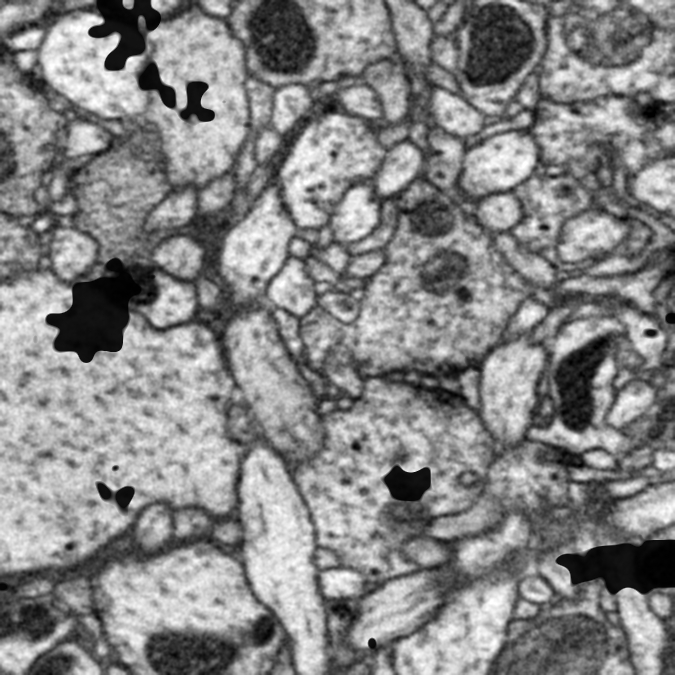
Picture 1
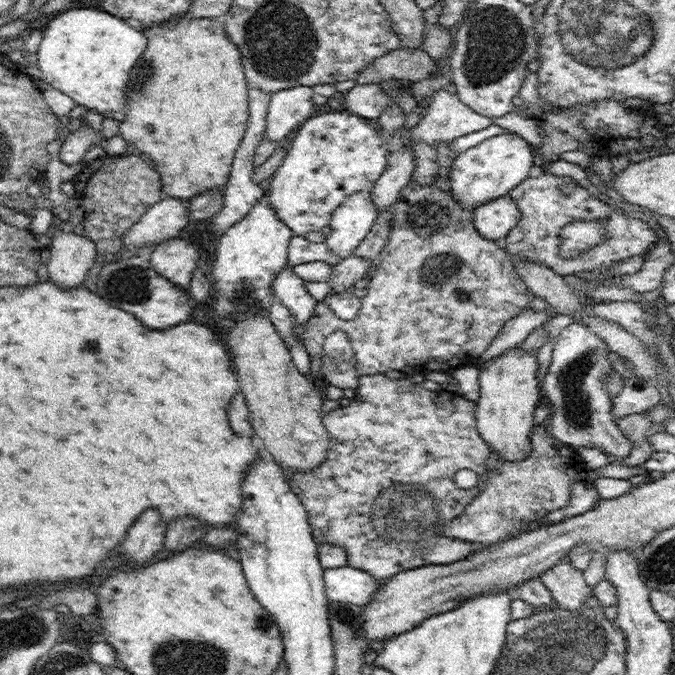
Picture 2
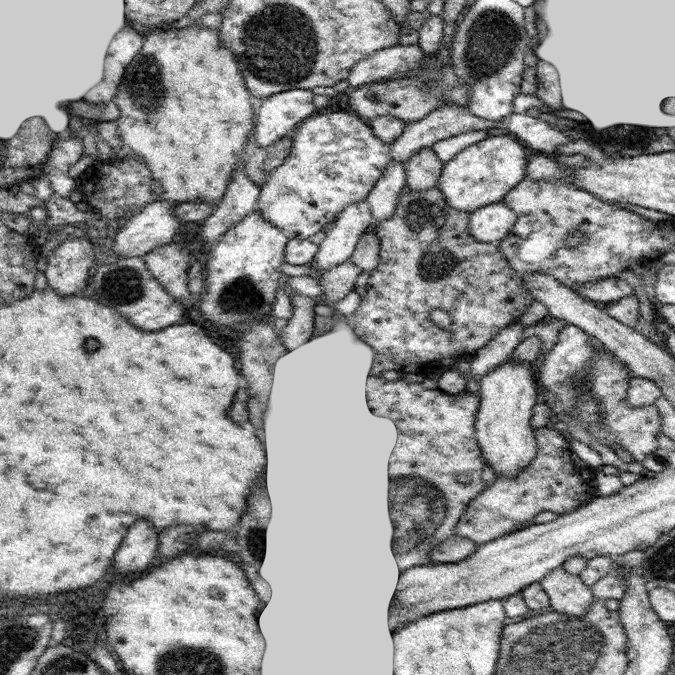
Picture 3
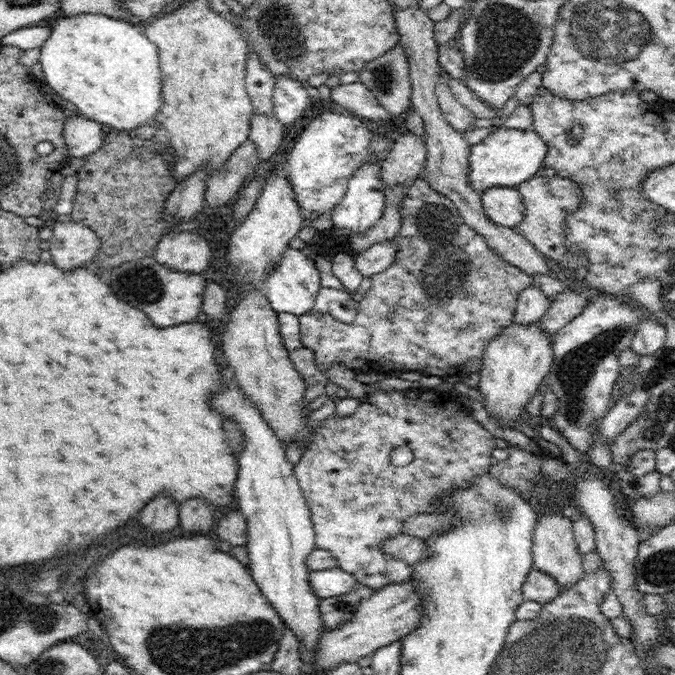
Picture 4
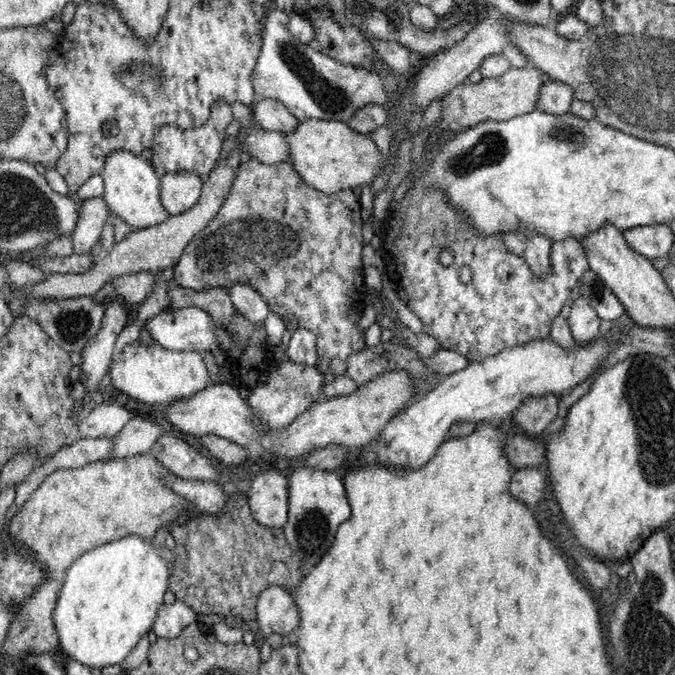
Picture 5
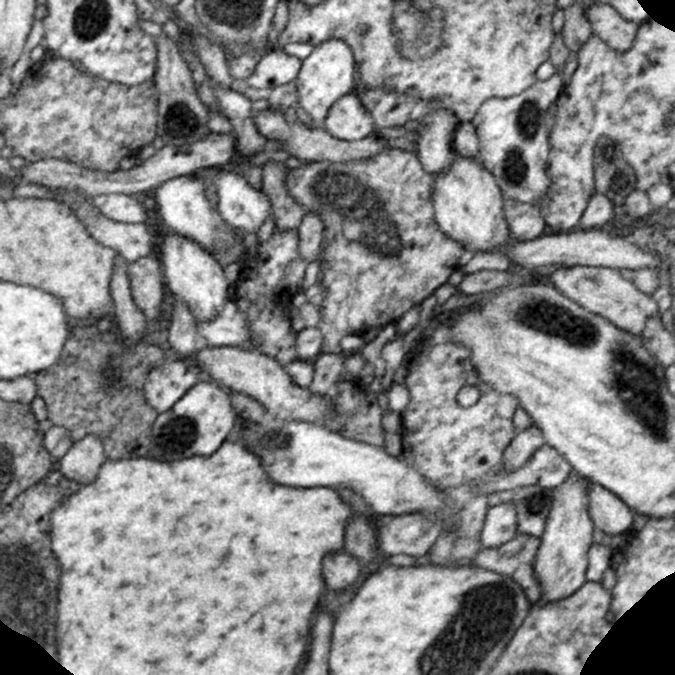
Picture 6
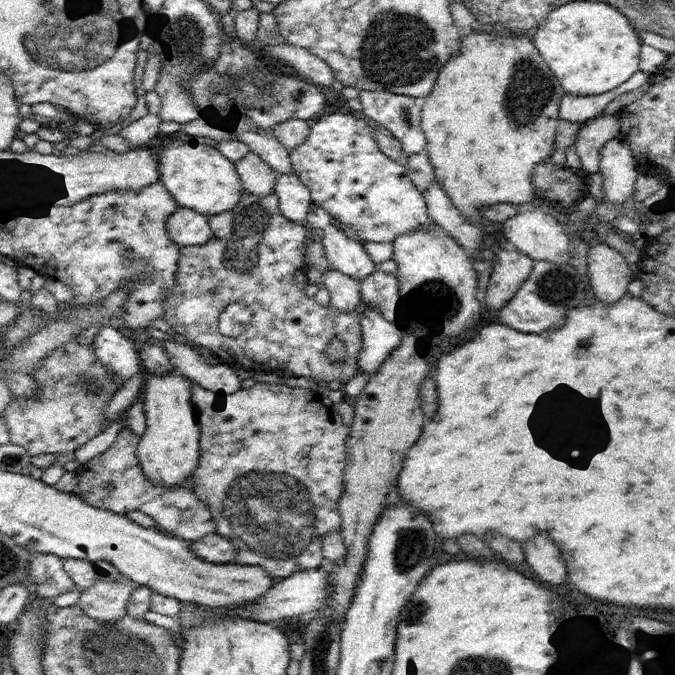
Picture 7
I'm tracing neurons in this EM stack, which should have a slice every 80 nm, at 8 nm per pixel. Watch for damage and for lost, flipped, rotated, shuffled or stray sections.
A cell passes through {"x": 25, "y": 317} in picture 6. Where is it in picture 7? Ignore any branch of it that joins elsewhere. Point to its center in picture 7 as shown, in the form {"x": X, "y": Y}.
{"x": 590, "y": 47}

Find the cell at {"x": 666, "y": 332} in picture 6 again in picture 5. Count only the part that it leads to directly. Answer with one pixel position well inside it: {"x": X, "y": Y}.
{"x": 555, "y": 97}

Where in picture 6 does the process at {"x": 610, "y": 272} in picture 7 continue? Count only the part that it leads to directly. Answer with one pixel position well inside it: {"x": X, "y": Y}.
{"x": 80, "y": 464}

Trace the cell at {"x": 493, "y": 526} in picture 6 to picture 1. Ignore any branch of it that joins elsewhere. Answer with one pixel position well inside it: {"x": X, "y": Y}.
{"x": 335, "y": 583}

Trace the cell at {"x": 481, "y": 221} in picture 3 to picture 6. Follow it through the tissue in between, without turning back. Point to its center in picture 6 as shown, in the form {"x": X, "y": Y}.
{"x": 348, "y": 119}

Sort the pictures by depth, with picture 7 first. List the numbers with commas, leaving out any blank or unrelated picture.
7, 3, 2, 1, 4, 5, 6

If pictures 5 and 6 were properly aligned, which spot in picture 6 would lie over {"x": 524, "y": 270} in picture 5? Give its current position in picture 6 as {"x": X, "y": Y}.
{"x": 508, "y": 439}

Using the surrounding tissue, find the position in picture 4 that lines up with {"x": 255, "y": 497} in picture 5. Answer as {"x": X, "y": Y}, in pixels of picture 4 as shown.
{"x": 191, "y": 234}

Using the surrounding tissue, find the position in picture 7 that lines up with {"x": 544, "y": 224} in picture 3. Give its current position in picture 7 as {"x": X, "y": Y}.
{"x": 130, "y": 224}

